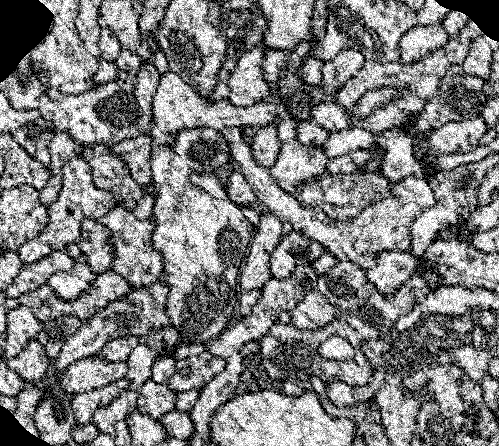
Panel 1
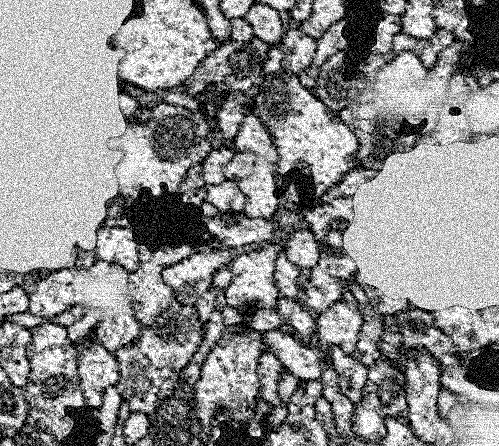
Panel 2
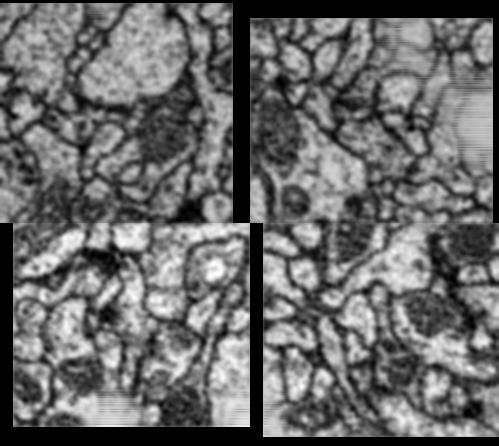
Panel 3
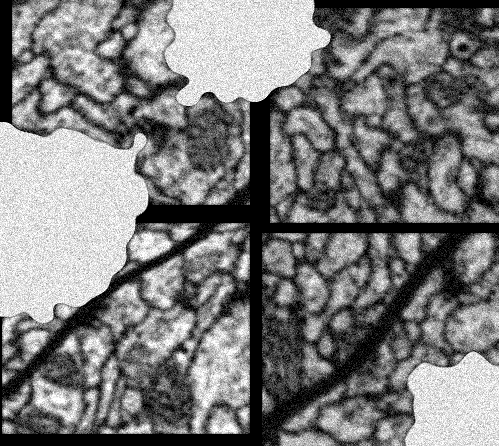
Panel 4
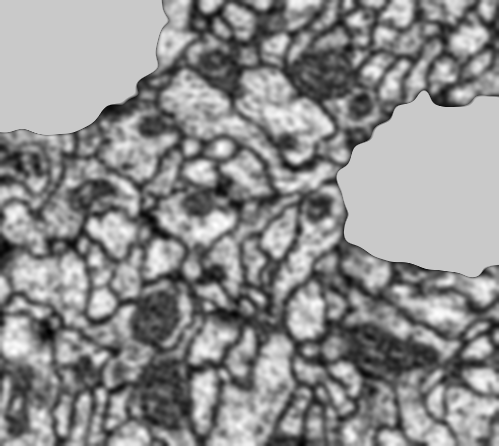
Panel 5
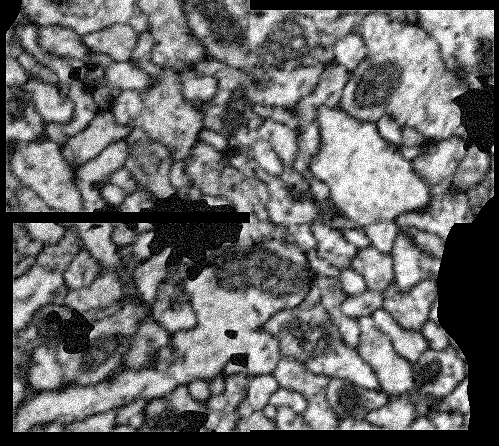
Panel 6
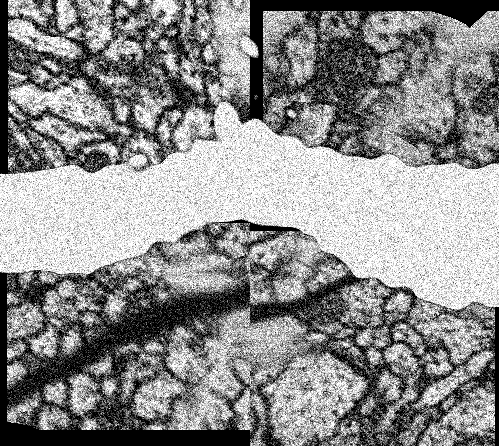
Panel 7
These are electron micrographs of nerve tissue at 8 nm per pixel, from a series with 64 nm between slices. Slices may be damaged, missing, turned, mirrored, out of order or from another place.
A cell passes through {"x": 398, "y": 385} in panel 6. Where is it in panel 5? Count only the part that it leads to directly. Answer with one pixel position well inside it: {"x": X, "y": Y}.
{"x": 305, "y": 4}

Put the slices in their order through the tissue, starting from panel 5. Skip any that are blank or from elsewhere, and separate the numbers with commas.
5, 7, 2, 4, 3, 1, 6

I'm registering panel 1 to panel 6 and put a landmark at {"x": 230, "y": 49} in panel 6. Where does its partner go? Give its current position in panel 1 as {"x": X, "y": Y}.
{"x": 418, "y": 324}

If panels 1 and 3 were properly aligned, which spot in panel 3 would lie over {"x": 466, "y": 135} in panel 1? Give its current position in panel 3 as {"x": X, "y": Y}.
{"x": 162, "y": 382}

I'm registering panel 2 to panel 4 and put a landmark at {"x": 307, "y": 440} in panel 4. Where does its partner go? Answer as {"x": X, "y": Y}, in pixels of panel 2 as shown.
{"x": 336, "y": 207}

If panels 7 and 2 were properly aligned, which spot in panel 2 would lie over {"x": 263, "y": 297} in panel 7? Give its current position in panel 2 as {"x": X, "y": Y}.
{"x": 247, "y": 186}

